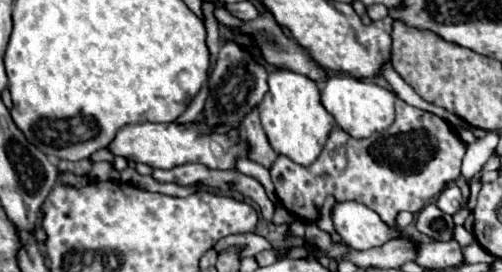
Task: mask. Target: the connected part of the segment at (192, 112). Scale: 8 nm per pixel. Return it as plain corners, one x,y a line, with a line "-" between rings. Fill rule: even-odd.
209,82
203,84
203,88
199,90
199,94
195,96
195,100
189,104
189,108
179,116
179,122
191,122
191,120
197,120
201,116
201,110
203,110
203,104
209,96

